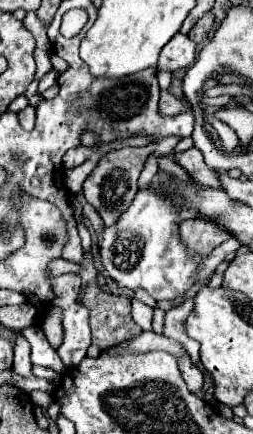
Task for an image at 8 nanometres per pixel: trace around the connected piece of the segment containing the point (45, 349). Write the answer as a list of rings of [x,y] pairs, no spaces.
[[[29,327],[29,329],[21,331],[21,333],[31,343],[31,363],[33,365],[49,367],[49,369],[55,369],[57,373],[63,373],[65,371],[65,365],[63,365],[61,357],[49,345],[49,341],[45,339],[45,335],[43,335],[43,331],[39,327]]]

